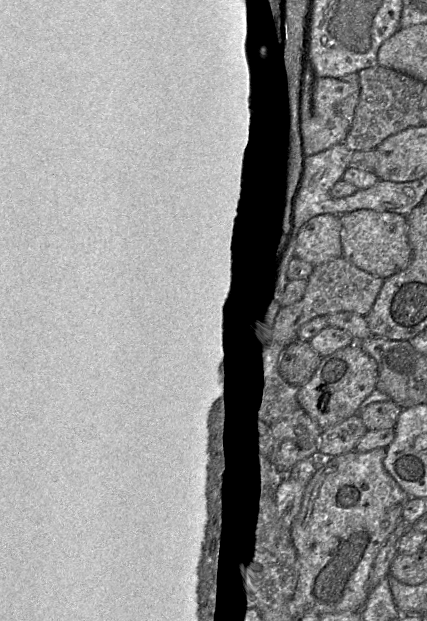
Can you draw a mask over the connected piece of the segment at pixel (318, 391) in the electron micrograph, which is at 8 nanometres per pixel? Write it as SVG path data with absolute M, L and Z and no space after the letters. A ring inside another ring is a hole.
M357 342L324 356L311 379L302 385L298 398L302 408L319 421L336 424L360 411L362 402L376 389L377 380L376 360Z

